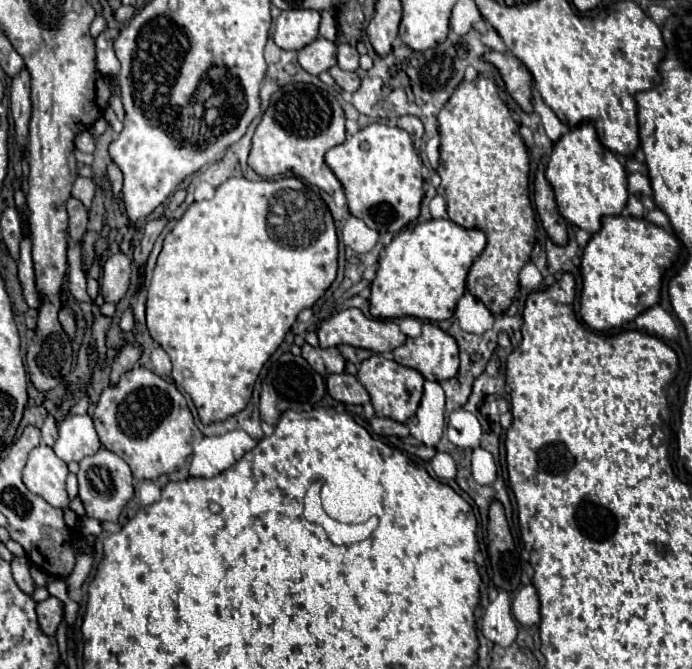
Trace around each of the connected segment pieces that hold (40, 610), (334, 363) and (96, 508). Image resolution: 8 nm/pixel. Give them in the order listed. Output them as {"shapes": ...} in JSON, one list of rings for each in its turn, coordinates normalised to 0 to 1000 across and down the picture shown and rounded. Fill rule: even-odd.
{"shapes":[[[[66,894],[64,900],[52,903],[52,918],[55,918],[55,933],[58,942],[66,951],[78,951],[87,930],[90,930],[90,900],[84,894]]],[[[448,514],[436,517],[436,535],[465,562],[474,559],[491,559],[497,556],[500,538],[488,526],[488,520],[451,520]]],[[[142,673],[133,682],[124,682],[116,688],[116,706],[113,706],[113,723],[116,723],[116,747],[124,759],[127,774],[139,774],[142,780],[171,780],[171,771],[179,759],[179,753],[191,744],[191,706],[188,697],[168,679],[156,673]]]]}

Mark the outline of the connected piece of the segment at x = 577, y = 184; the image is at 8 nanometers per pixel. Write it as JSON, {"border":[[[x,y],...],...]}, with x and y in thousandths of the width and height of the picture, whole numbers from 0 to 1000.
{"border":[[[838,185],[801,212],[801,224],[792,239],[789,266],[801,281],[809,320],[841,344],[867,344],[870,323],[890,323],[902,314],[908,299],[908,260],[887,227],[873,221],[864,209],[864,197],[855,185]]]}

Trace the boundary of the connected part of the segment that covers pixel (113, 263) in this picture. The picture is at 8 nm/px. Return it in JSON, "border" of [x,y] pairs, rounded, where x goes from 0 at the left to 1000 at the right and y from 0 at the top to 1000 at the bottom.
{"border":[[[176,377],[159,383],[150,398],[147,398],[147,422],[145,422],[145,439],[150,442],[153,451],[171,454],[185,430],[188,430],[188,419],[191,419],[191,395],[188,386],[179,383]]]}

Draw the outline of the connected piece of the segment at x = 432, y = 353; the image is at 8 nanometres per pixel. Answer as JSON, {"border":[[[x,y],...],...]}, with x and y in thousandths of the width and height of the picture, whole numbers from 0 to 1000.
{"border":[[[613,481],[604,505],[590,505],[584,517],[569,523],[569,538],[578,547],[604,553],[616,568],[642,571],[662,556],[662,517],[650,499]]]}

